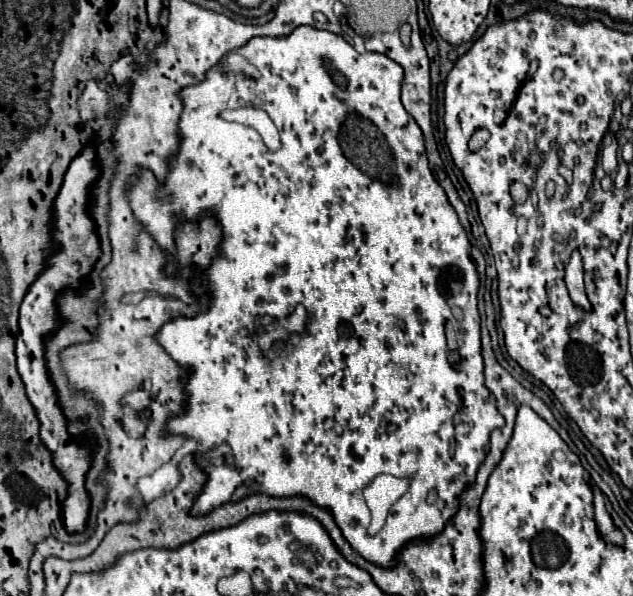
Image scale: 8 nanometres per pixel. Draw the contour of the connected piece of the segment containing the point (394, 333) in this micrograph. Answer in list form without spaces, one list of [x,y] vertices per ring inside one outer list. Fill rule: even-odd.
[[[297,27],[289,37],[255,37],[245,47],[239,49],[239,55],[243,55],[251,65],[255,65],[261,77],[249,79],[213,67],[207,73],[205,81],[185,87],[181,91],[183,97],[183,113],[179,121],[181,147],[173,161],[173,171],[169,171],[165,185],[159,185],[153,173],[143,171],[139,177],[133,177],[133,189],[129,195],[131,209],[137,221],[151,233],[157,245],[167,253],[169,261],[165,267],[167,273],[175,269],[173,227],[179,223],[179,219],[195,221],[197,217],[201,217],[201,213],[209,211],[215,213],[223,227],[221,251],[205,273],[209,281],[207,291],[211,293],[209,311],[199,313],[193,319],[177,317],[165,323],[157,335],[163,349],[181,367],[193,369],[193,373],[187,375],[185,387],[189,395],[187,411],[171,419],[167,423],[167,431],[185,433],[189,439],[199,441],[199,447],[195,451],[197,457],[211,455],[207,463],[211,467],[205,467],[209,481],[205,483],[205,489],[197,497],[193,513],[209,513],[209,509],[215,509],[225,501],[239,501],[249,493],[269,493],[271,497],[293,497],[293,493],[301,493],[303,497],[317,501],[317,505],[329,505],[329,509],[333,509],[333,517],[339,529],[345,533],[345,539],[361,557],[365,557],[367,561],[377,561],[377,565],[393,565],[393,553],[397,553],[397,545],[401,545],[401,541],[409,541],[409,537],[421,537],[421,533],[437,533],[437,529],[441,529],[441,525],[449,521],[453,509],[457,509],[457,493],[461,493],[461,489],[465,489],[465,485],[473,481],[477,467],[481,465],[485,453],[489,451],[489,433],[505,425],[505,419],[497,411],[493,393],[483,385],[483,357],[477,313],[479,273],[475,263],[471,261],[471,243],[445,191],[435,181],[429,169],[423,133],[419,125],[401,105],[403,83],[401,65],[397,65],[393,59],[381,53],[357,53],[353,45],[349,45],[341,35],[309,27]],[[239,107],[257,107],[267,111],[267,115],[279,129],[281,147],[277,151],[269,151],[255,129],[221,119],[221,111]],[[270,317],[282,318],[270,321]],[[257,323],[263,330],[260,338]],[[292,331],[298,333],[291,333],[283,340],[284,332]],[[379,473],[389,473],[401,479],[411,477],[411,483],[401,501],[391,507],[385,527],[377,535],[369,535],[367,527],[371,515],[369,509],[365,509],[363,489]]]

